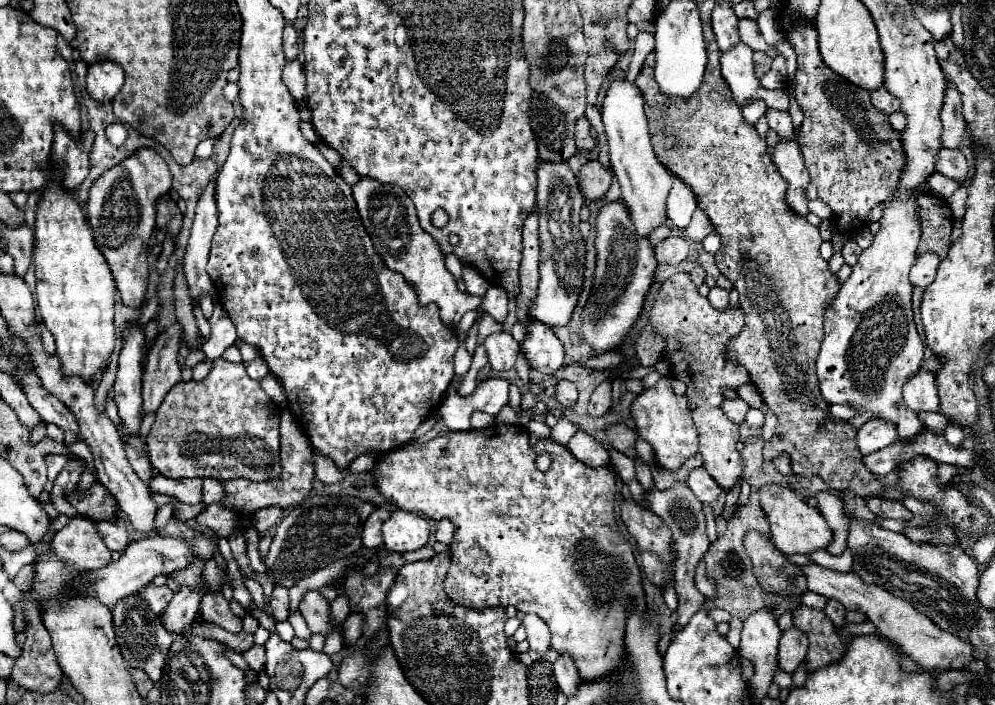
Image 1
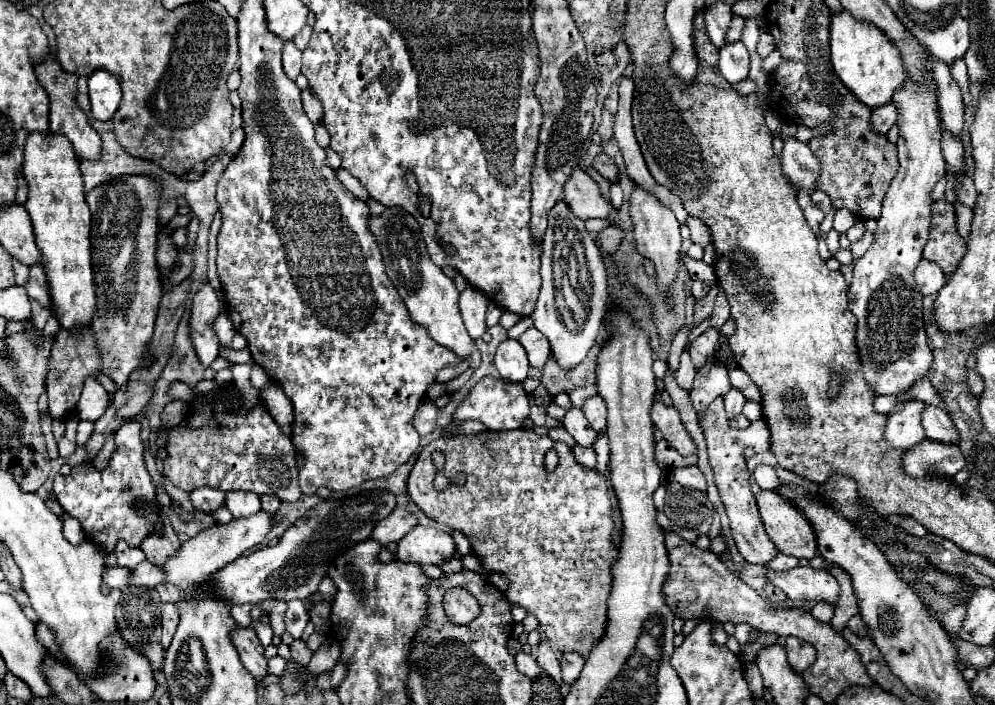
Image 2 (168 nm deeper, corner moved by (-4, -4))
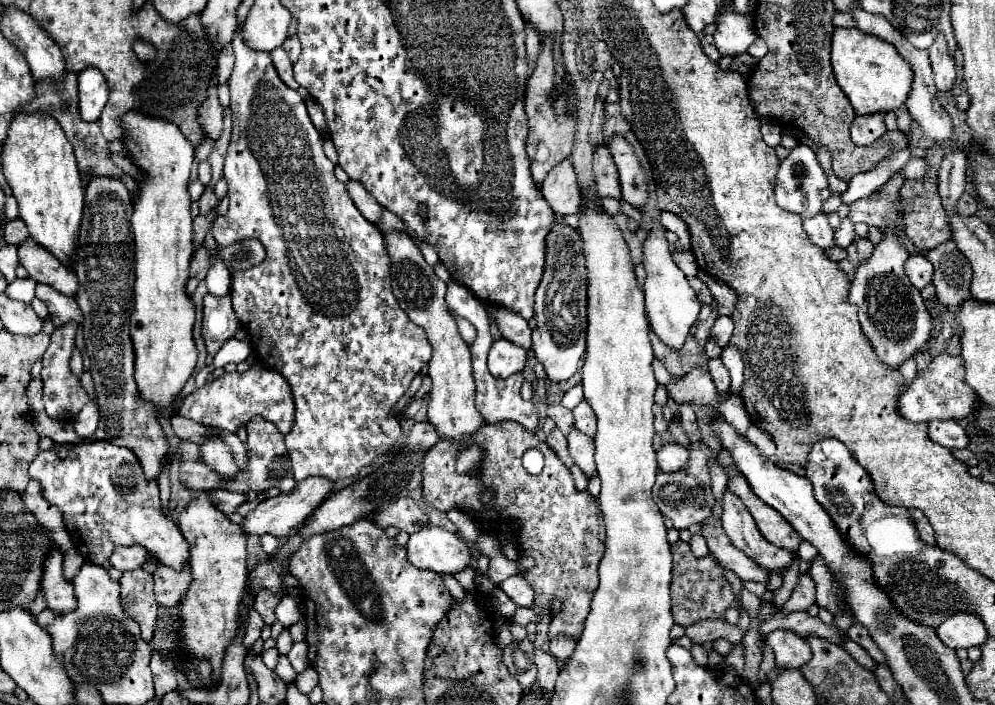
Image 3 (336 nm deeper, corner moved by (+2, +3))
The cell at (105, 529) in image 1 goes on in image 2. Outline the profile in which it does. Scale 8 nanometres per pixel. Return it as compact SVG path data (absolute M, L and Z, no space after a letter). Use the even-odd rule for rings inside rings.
M125 544L121 546L121 550L115 552L115 556L117 556L117 566L127 568L127 570L135 568L137 564L141 564L145 560L145 554L143 554L141 548L131 548L131 546L125 546Z

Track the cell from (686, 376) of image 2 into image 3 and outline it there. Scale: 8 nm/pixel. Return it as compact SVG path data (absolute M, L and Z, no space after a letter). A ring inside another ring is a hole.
M681 403L679 409L681 409L681 421L683 421L685 433L693 443L689 465L687 465L687 469L677 471L677 473L657 473L657 481L653 487L653 499L659 507L659 511L673 521L673 527L677 531L689 529L695 523L703 523L711 515L711 507L715 503L713 493L711 493L711 479L709 479L709 471L707 471L707 455L705 455L709 451L707 451L707 447L705 449L701 447L703 439L701 439L699 427L697 427L697 415L689 403Z

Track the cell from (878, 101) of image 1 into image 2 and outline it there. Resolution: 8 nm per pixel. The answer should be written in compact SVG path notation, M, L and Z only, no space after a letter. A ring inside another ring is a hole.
M887 104L887 106L881 106L877 110L871 112L871 128L877 132L877 134L887 134L889 128L897 122L897 110L893 104Z

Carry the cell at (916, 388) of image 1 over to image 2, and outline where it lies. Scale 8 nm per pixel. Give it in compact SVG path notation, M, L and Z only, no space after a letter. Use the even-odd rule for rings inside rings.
M927 404L921 418L923 418L925 436L929 440L945 442L945 444L957 444L959 442L959 432L957 432L951 416L943 408Z

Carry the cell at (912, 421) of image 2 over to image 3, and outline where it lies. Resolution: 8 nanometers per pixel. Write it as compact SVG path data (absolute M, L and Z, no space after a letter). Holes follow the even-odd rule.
M941 353L933 359L933 363L915 377L911 387L899 397L897 413L905 421L931 421L931 419L961 419L973 413L977 395L965 383L965 367L961 357L951 357L949 353Z

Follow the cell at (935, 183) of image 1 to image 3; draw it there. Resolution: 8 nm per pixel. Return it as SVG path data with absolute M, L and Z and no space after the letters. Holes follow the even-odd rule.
M913 157L913 159L909 159L909 163L901 169L901 175L903 175L905 179L923 179L925 173L927 173L927 165L925 165L925 163L927 163L925 159Z

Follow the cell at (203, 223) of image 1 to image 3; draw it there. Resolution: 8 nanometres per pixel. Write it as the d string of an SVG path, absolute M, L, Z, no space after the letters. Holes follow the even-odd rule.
M203 297L203 341L209 355L214 356L221 343L229 337L235 337L235 331L241 327L233 307L231 297Z

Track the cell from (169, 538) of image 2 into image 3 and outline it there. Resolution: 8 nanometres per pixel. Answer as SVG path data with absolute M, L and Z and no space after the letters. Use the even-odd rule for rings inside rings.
M149 557L149 559L155 561L153 581L155 581L157 603L163 607L175 607L179 603L179 599L185 595L185 591L189 589L191 567L185 565L181 571L175 571L175 569L163 565L161 561L153 559L153 557Z

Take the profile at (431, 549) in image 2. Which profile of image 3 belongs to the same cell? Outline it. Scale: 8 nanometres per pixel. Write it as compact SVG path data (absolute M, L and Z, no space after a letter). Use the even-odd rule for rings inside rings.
M431 525L409 535L407 557L419 569L451 575L473 561L467 543L459 535Z

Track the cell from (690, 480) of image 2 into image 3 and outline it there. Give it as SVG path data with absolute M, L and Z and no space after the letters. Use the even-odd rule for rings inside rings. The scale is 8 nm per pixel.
M675 443L663 445L663 449L657 453L657 463L659 463L659 469L663 473L681 471L683 467L687 467L687 459L689 459L687 449L683 449L683 447L675 445Z

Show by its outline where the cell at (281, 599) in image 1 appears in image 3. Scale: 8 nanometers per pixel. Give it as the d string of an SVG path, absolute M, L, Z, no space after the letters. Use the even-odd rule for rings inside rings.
M259 591L259 595L253 597L253 607L263 617L267 625L275 623L275 607L281 601L279 595L271 595L271 591Z

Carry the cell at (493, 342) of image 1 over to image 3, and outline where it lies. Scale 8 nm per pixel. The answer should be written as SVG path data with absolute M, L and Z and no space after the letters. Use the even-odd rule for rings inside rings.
M499 339L499 341L493 341L491 345L487 365L493 377L505 379L521 371L525 367L525 359L527 359L527 351L523 351L521 347L515 347L507 339Z

